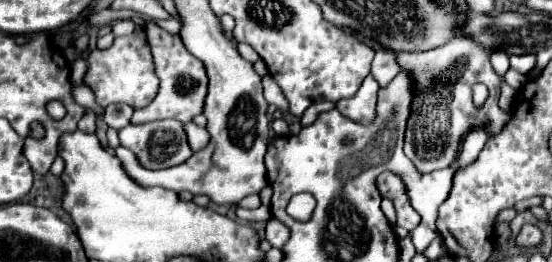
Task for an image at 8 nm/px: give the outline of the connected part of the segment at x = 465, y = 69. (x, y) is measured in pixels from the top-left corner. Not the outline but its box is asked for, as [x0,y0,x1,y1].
[396,37,512,173]

